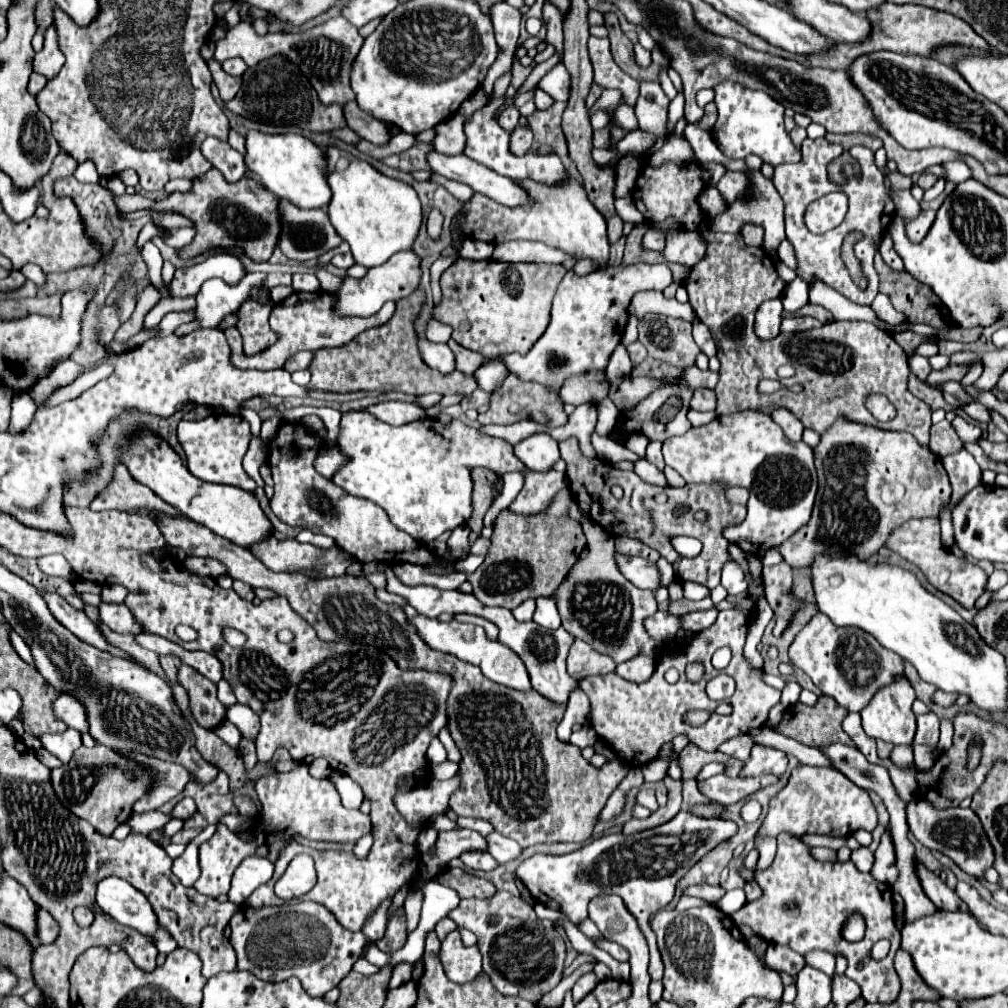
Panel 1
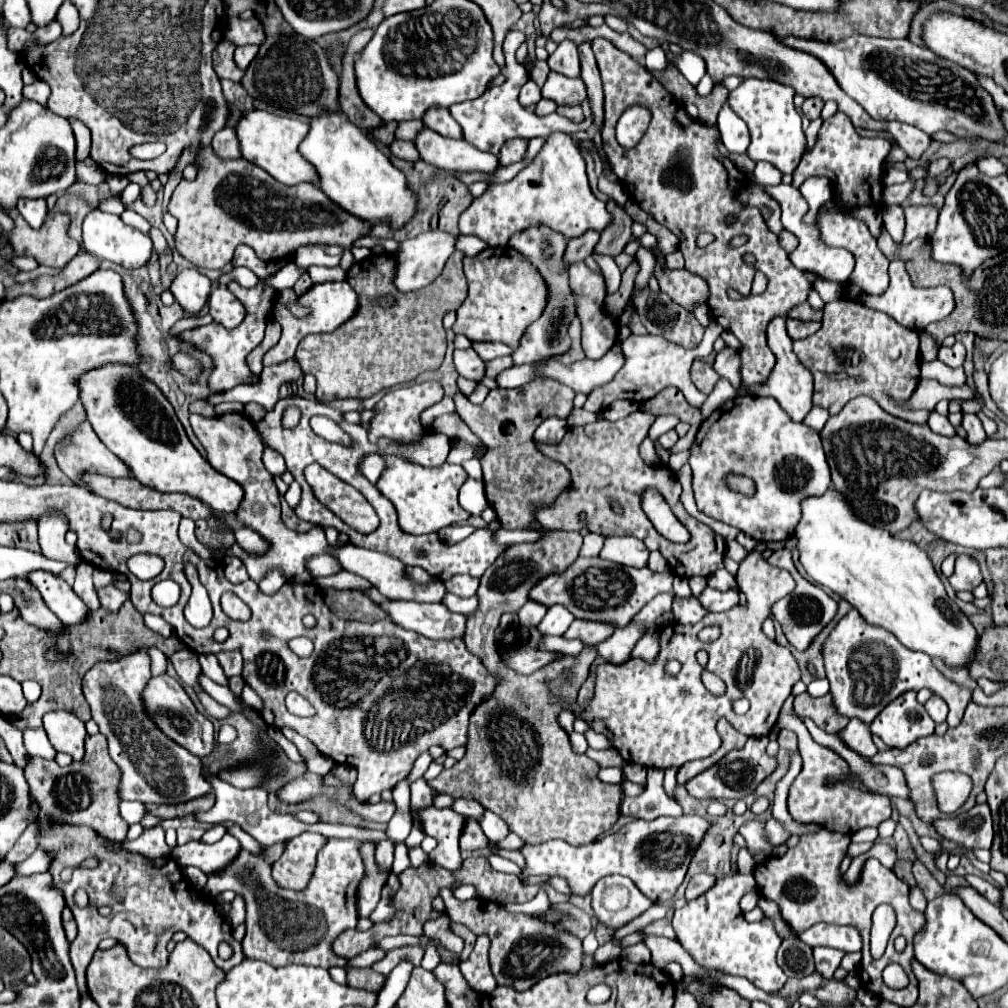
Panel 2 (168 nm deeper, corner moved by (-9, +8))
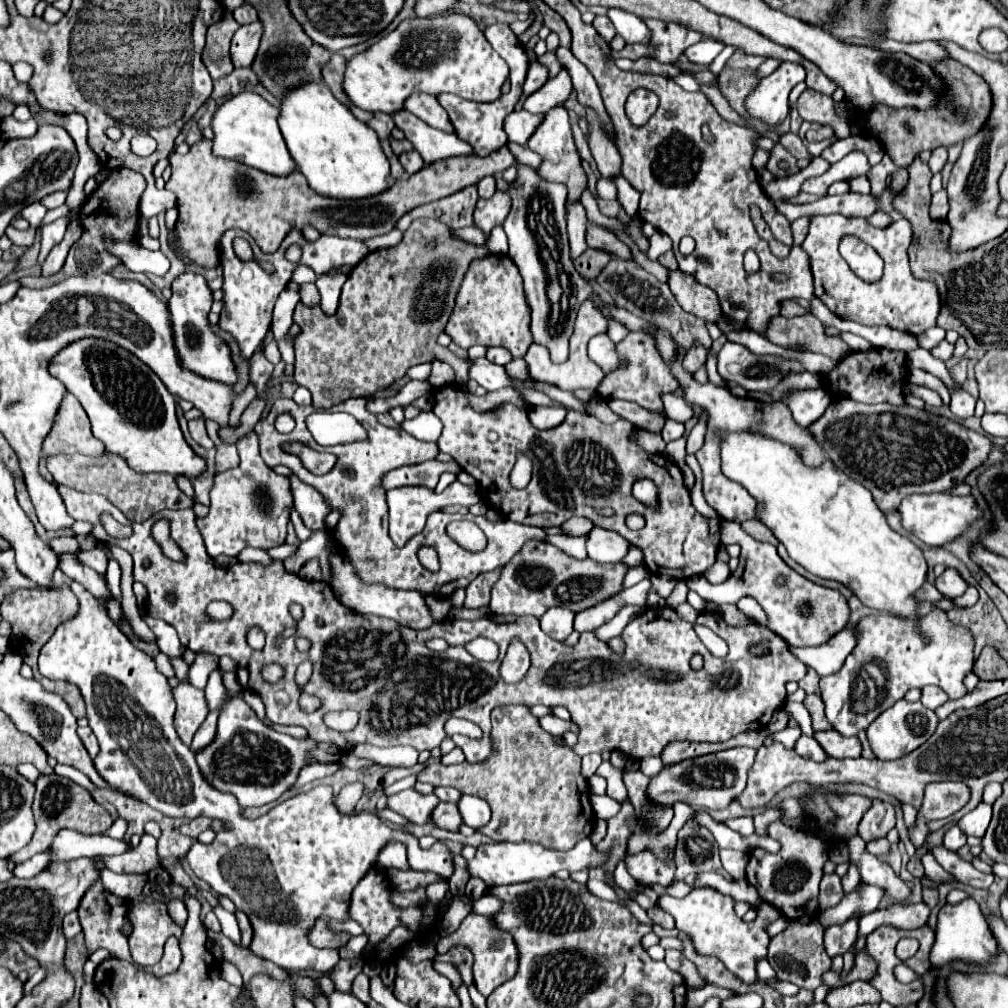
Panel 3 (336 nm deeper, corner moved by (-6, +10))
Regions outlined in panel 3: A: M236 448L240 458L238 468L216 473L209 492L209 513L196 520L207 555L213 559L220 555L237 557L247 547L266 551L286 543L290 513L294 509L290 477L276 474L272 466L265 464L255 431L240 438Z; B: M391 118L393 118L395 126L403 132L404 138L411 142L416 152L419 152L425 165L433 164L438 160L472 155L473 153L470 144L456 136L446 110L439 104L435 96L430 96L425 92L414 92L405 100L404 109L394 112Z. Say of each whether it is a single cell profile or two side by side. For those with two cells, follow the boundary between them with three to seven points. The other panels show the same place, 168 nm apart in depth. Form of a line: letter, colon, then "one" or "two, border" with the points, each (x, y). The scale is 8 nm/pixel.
A: one
B: two, border (404, 109), (407, 109), (435, 128), (453, 133)

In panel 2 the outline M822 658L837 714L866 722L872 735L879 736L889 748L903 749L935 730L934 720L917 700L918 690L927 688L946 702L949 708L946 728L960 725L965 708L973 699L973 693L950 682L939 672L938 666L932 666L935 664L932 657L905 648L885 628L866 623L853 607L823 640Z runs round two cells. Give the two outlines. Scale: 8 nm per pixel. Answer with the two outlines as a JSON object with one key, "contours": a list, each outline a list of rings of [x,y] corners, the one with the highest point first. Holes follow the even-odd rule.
{"contours":[[[[853,607],[823,640],[822,658],[826,669],[825,679],[829,682],[829,694],[837,714],[848,719],[859,719],[866,724],[871,724],[880,711],[895,698],[899,698],[900,694],[927,688],[933,695],[940,696],[949,708],[946,728],[956,728],[960,725],[966,706],[973,699],[973,693],[950,682],[939,672],[938,666],[932,666],[935,664],[932,657],[925,652],[905,648],[885,628],[866,623]]],[[[908,690],[888,703],[869,724],[889,748],[903,749],[917,738],[933,734],[936,724],[926,707],[917,700],[917,691]]]]}

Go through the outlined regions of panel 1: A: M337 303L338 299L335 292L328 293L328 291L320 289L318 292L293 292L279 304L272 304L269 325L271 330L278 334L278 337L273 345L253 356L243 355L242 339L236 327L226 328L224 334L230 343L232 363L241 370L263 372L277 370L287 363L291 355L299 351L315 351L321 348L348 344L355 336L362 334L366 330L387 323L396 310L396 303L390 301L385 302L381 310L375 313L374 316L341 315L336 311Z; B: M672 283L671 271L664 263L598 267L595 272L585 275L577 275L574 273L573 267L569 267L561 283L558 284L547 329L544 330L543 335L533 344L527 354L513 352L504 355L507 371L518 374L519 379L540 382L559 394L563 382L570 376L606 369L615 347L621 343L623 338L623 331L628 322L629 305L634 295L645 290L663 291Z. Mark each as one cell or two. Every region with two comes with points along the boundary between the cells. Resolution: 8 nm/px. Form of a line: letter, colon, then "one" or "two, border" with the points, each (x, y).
A: one
B: one

